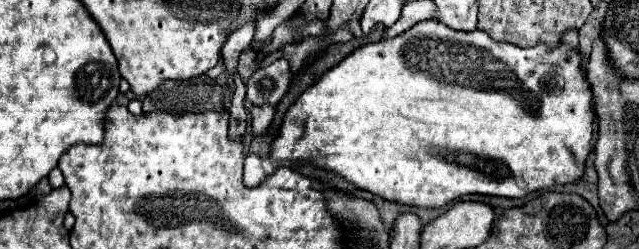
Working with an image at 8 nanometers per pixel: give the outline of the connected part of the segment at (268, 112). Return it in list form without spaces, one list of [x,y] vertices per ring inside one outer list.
[[[253,106],[251,108],[251,126],[253,126],[253,134],[255,136],[259,136],[259,134],[263,134],[267,128],[269,128],[269,124],[271,124],[271,120],[273,120],[273,116],[275,116],[275,106]]]

